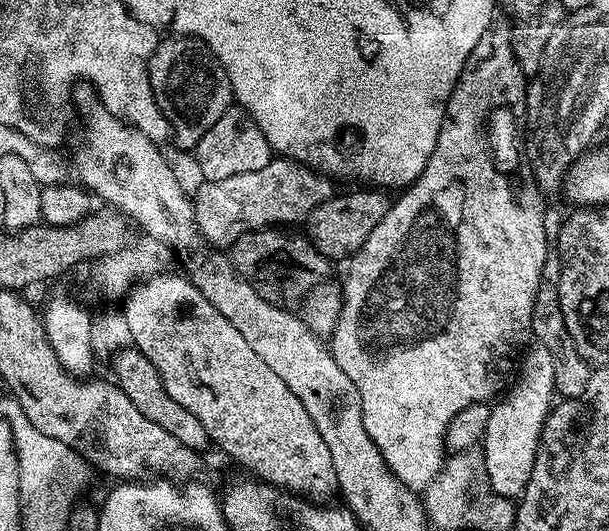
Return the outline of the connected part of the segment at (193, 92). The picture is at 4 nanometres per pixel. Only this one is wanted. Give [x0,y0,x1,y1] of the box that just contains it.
[148,36,233,151]

